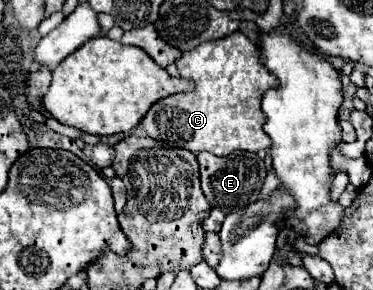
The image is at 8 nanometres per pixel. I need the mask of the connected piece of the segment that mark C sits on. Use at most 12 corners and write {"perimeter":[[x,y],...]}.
{"perimeter":[[243,32],[183,52],[189,94],[139,128],[163,146],[269,148],[261,96],[277,86]]}

